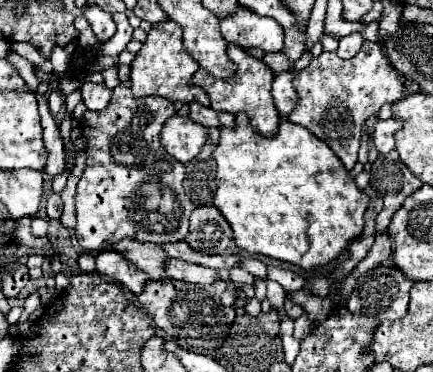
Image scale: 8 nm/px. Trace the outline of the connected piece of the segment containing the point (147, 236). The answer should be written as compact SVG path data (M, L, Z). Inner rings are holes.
M116 86L116 88L112 90L112 100L110 100L110 104L106 106L106 110L100 110L100 112L90 112L90 110L88 110L88 112L86 112L86 114L82 116L82 130L84 130L84 134L86 134L86 140L88 140L88 150L86 150L86 156L88 156L88 160L86 160L86 168L84 168L84 174L82 174L82 178L80 178L80 182L78 182L78 190L76 190L76 196L74 196L74 206L76 206L76 238L78 238L78 244L80 244L80 246L82 246L82 248L84 248L86 252L90 252L90 254L96 254L96 252L102 252L102 250L108 250L108 248L112 248L114 244L118 244L118 242L120 242L122 238L134 238L134 240L138 240L138 242L154 242L154 244L168 244L168 242L182 242L182 240L186 238L186 234L188 234L188 216L190 216L190 212L192 212L192 210L194 210L196 206L194 206L194 202L192 202L192 200L190 200L190 198L186 196L186 192L184 192L184 186L182 186L182 180L184 180L184 164L180 164L180 162L178 162L176 158L170 158L170 154L166 154L166 150L164 150L164 146L160 144L160 130L162 130L162 126L164 126L164 122L166 122L168 118L172 118L174 114L176 114L176 110L174 110L174 106L172 106L172 102L170 102L170 100L166 100L166 98L154 98L154 96L150 96L150 98L134 98L134 96L130 94L130 88L128 88L128 86ZM144 182L158 182L158 184L162 184L162 186L168 186L168 188L170 188L170 190L174 192L174 196L178 198L178 218L176 218L176 222L178 222L178 226L176 226L176 228L172 228L172 226L170 226L170 220L172 220L172 216L168 216L168 220L164 218L164 232L162 232L162 234L154 234L154 232L146 232L146 230L144 230L144 226L142 226L142 224L144 224L146 220L138 220L140 224L136 224L136 222L132 222L132 220L130 220L130 208L132 208L132 204L134 204L134 190L136 190L136 188L140 188L140 186L142 186Z

